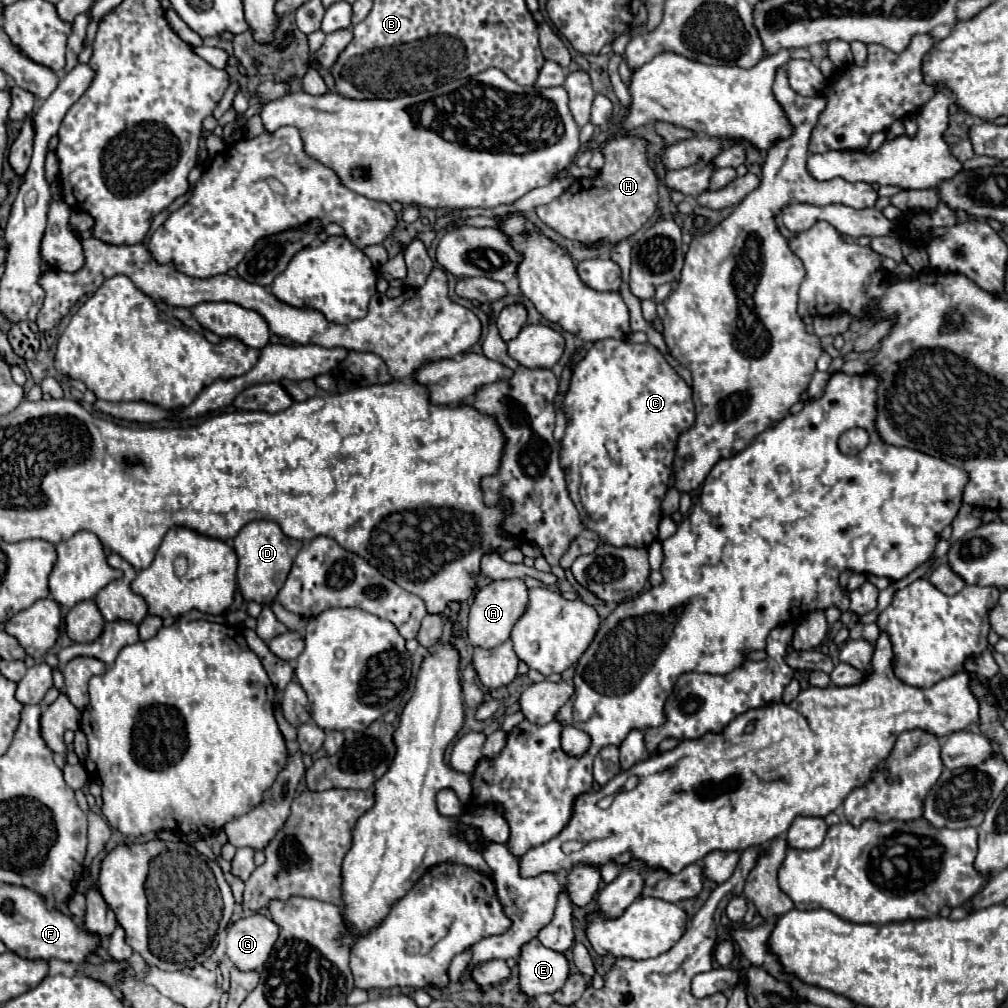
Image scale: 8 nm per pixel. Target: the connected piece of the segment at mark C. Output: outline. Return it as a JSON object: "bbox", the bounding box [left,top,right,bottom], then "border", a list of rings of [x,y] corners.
{"bbox":[561,338,695,548],"border":[[[607,338],[595,342],[591,350],[587,350],[585,358],[573,368],[571,386],[563,404],[569,424],[561,440],[561,468],[581,472],[579,496],[585,510],[593,518],[589,528],[595,530],[607,544],[647,548],[657,540],[661,500],[671,478],[677,436],[695,422],[691,388],[681,376],[677,376],[653,344],[633,344],[629,340]]]}

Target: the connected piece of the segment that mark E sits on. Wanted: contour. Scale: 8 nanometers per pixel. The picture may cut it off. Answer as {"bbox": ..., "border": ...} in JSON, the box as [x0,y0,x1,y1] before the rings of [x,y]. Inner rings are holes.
{"bbox":[519,938,569,998],"border":[[[533,938],[521,946],[521,954],[519,954],[519,982],[521,984],[519,986],[529,998],[535,998],[545,992],[553,994],[555,990],[563,988],[567,978],[569,978],[569,962],[561,952],[545,948],[537,938]]]}

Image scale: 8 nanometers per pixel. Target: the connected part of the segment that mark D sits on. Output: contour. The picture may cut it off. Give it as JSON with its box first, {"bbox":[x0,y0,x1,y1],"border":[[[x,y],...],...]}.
{"bbox":[233,520,301,606],"border":[[[255,520],[249,522],[239,530],[239,534],[233,538],[233,550],[237,554],[239,566],[237,566],[237,586],[241,596],[247,602],[257,602],[261,606],[271,606],[283,588],[297,552],[301,550],[301,542],[287,538],[279,524],[273,520]]]}

